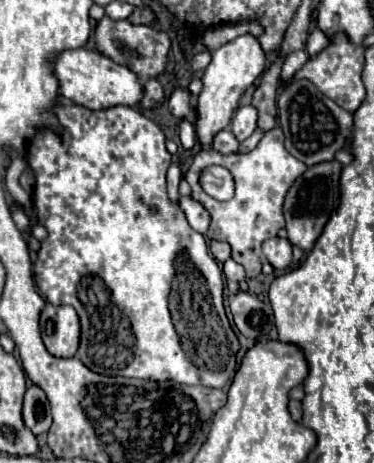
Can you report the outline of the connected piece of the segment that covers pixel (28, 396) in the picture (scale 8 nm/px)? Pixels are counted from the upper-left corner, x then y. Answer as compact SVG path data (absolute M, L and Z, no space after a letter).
M31 385L25 393L25 403L23 403L23 419L25 425L35 433L45 433L51 427L51 409L47 395L39 385Z

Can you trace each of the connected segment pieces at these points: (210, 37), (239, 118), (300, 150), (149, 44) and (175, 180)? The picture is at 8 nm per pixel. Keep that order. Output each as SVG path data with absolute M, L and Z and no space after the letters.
M256 21L237 25L223 25L207 28L202 32L201 40L210 51L214 51L239 35L251 33L255 37L259 37L263 32L263 27Z
M245 105L237 109L229 129L237 137L237 141L245 141L257 129L257 109L253 105Z
M301 79L283 89L283 93L277 97L277 111L281 129L285 133L285 147L301 163L311 167L321 161L333 161L335 153L347 147L353 129L353 115L317 91L317 87L309 81Z
M103 17L95 29L95 45L103 55L135 71L139 79L145 79L145 77L157 77L159 73L163 73L171 41L167 33L155 31L147 25L131 25L129 21L113 21L109 17Z
M173 163L167 171L167 193L169 193L169 199L173 203L179 203L179 181L181 181L181 167L177 163Z

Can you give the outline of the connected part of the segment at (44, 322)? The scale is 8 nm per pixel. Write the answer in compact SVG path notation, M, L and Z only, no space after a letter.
M51 303L45 305L45 309L41 311L41 337L49 353L53 353L55 357L73 357L79 347L79 333L81 333L79 317L71 305L59 305L59 307Z

